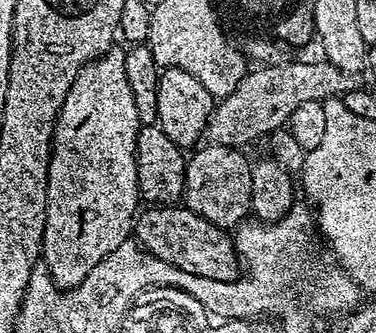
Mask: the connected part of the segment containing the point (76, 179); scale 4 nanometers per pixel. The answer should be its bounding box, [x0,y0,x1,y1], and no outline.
[41,47,141,288]

